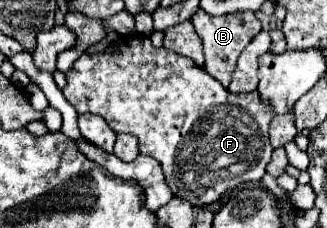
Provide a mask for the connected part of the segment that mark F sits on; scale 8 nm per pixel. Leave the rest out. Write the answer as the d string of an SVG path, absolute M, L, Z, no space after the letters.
M141 34L125 36L97 54L81 54L71 72L67 72L63 94L79 114L93 112L105 118L113 132L135 134L139 138L139 152L153 156L165 168L165 178L173 194L189 200L193 206L211 204L223 192L243 182L259 182L271 160L269 124L275 114L269 100L261 100L257 90L247 94L229 92L191 58L163 46L155 48Z

